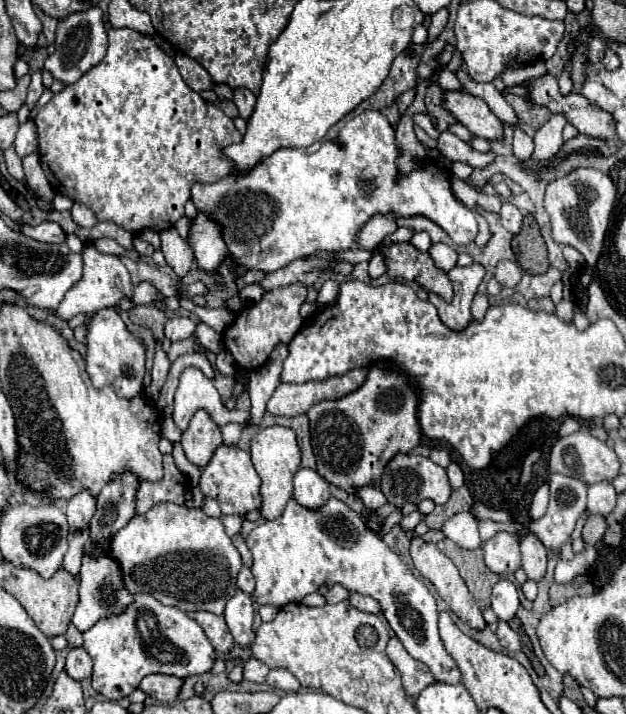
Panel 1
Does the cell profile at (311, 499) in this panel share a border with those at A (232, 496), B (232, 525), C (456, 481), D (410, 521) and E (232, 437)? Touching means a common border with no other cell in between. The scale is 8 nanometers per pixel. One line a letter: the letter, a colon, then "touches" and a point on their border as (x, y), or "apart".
A: apart
B: apart
C: apart
D: apart
E: apart

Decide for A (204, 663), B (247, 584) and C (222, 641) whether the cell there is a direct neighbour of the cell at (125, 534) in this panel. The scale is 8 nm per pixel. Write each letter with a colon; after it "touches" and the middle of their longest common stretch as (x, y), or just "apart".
A: touches (162, 602)
B: touches (236, 577)
C: touches (208, 611)

